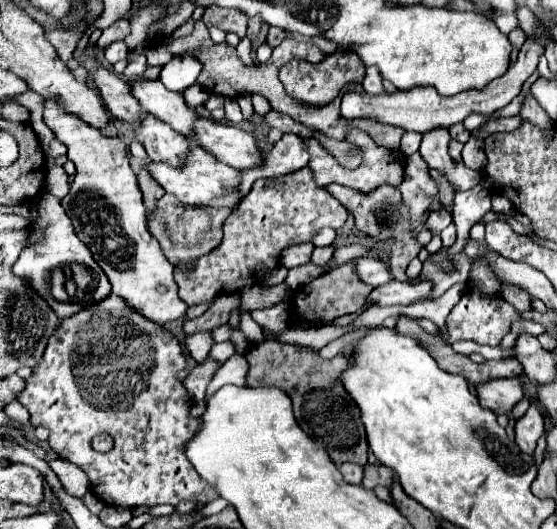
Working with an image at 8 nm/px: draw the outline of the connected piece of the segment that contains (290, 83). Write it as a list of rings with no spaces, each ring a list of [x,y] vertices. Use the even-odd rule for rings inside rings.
[[[336,51],[332,55],[326,55],[324,61],[320,63],[306,63],[302,59],[294,59],[290,63],[286,63],[282,69],[280,69],[280,81],[286,89],[286,93],[300,101],[302,105],[308,105],[308,107],[324,107],[328,103],[334,101],[334,97],[342,91],[342,87],[346,87],[348,83],[362,83],[364,79],[364,65],[362,61],[358,59],[358,55],[354,55],[352,51]]]

